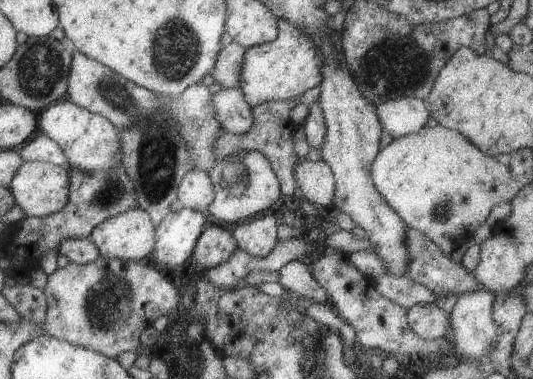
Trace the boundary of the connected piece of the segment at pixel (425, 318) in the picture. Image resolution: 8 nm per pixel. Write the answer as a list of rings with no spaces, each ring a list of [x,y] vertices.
[[[435,303],[414,304],[406,309],[406,321],[410,329],[422,339],[443,337],[451,329],[447,313]]]

